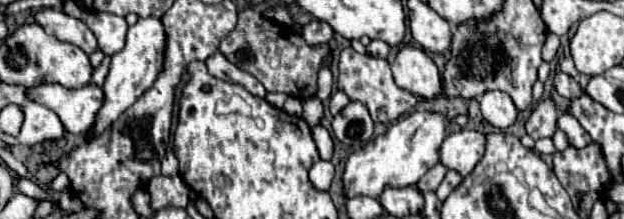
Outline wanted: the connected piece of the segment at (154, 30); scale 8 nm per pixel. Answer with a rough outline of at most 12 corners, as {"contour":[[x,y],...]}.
{"contour":[[154,16],[128,28],[110,56],[98,138],[154,84],[166,34]]}

